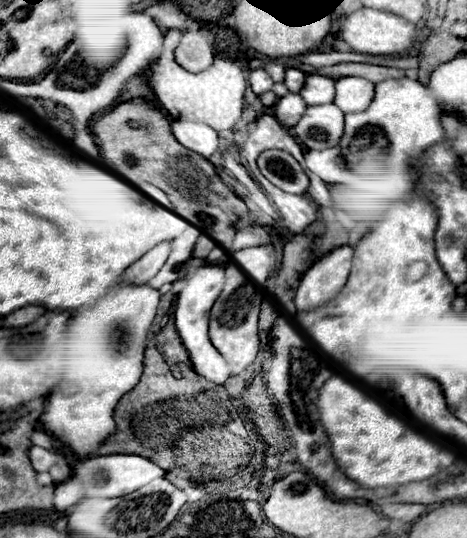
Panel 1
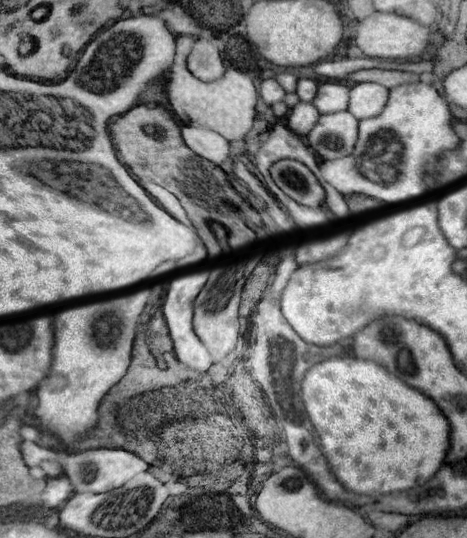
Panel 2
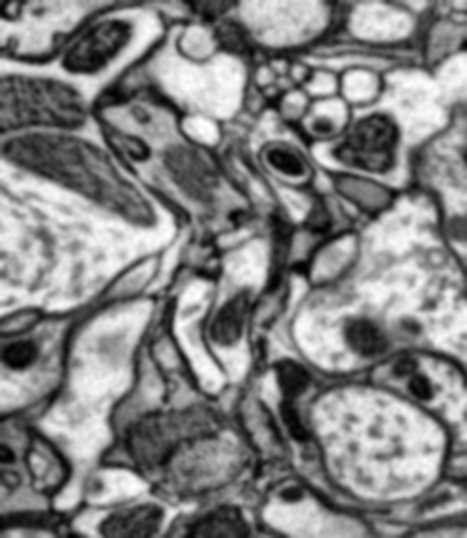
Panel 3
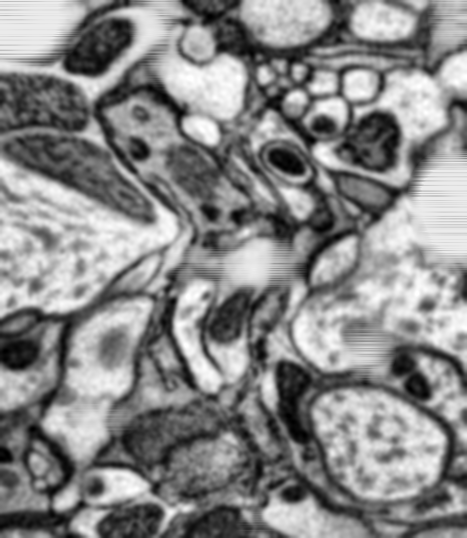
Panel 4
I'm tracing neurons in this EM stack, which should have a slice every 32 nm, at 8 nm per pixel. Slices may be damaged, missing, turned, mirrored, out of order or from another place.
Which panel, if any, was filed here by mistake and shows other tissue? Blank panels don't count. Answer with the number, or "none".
none

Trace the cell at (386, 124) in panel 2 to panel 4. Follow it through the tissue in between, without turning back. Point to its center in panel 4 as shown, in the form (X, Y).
(419, 108)

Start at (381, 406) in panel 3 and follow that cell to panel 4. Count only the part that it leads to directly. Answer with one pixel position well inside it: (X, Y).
(379, 449)

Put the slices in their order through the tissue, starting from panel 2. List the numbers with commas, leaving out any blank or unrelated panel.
2, 1, 4, 3

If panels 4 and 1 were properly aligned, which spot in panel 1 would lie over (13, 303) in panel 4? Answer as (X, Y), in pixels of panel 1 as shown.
(20, 294)

